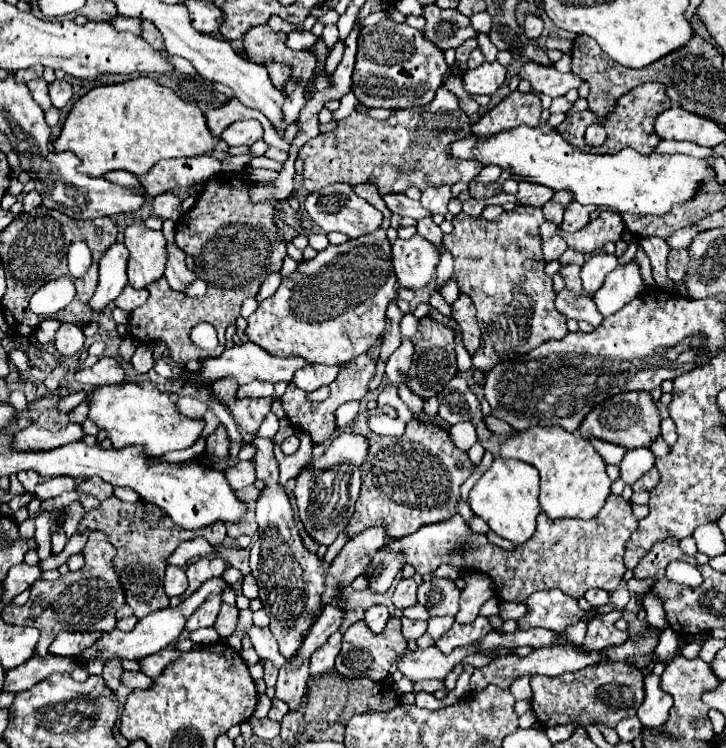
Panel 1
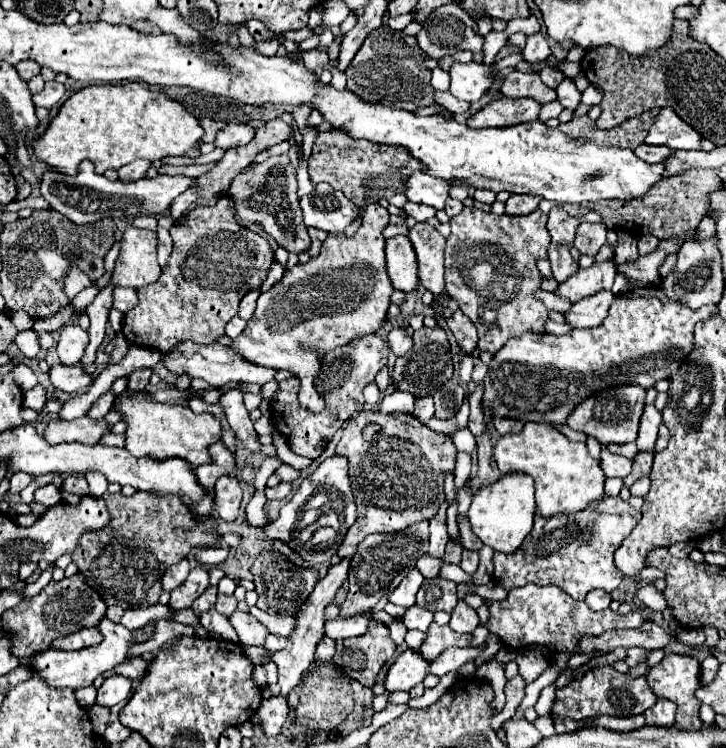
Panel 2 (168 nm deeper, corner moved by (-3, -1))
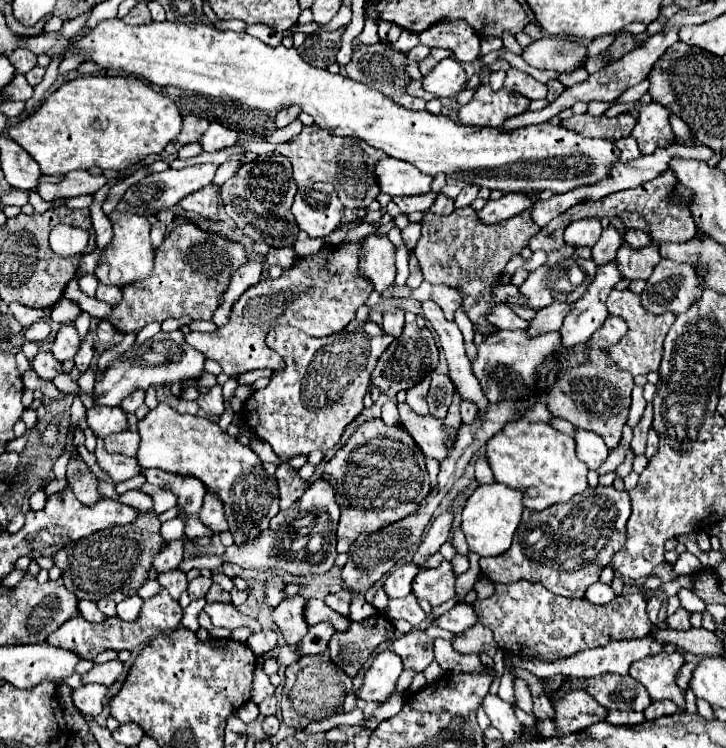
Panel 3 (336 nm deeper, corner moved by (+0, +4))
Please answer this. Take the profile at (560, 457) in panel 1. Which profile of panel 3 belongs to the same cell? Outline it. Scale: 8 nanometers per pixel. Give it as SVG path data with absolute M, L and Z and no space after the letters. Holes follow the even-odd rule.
M524 418L508 422L488 440L486 456L496 482L512 488L536 488L536 496L524 500L524 506L530 510L544 510L556 502L568 502L588 488L588 466L578 460L574 438L558 432L550 424L534 424Z

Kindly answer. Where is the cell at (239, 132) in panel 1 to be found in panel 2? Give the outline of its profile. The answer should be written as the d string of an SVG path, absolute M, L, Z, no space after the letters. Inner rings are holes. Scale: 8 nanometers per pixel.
M227 123L215 139L215 145L219 149L231 149L239 145L247 145L255 135L255 129L249 123Z

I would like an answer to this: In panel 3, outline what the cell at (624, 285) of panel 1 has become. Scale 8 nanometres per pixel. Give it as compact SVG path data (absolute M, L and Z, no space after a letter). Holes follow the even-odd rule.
M566 302L550 304L548 308L544 308L536 314L536 318L530 322L528 332L532 336L536 336L536 334L542 334L542 332L560 330L560 324L564 322L564 316L568 316L568 308L570 308L570 304L566 304Z

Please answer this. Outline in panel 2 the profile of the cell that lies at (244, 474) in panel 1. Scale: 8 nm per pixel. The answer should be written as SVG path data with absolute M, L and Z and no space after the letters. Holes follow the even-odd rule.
M219 477L215 483L215 511L221 521L235 521L241 505L241 485L233 477Z

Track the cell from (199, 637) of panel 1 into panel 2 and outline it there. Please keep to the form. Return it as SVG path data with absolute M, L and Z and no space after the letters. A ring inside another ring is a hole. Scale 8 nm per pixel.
M159 603L151 605L151 607L143 607L143 609L129 609L121 617L121 625L127 627L127 629L131 629L131 631L135 631L135 629L145 627L151 621L167 619L167 613L171 613L171 607L159 605Z

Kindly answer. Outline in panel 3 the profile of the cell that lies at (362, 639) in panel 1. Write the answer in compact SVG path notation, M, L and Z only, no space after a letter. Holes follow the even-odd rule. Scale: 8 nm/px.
M374 614L362 622L352 622L346 632L334 632L328 644L330 658L338 664L338 668L354 678L370 654L382 642L392 638L394 626L380 614Z

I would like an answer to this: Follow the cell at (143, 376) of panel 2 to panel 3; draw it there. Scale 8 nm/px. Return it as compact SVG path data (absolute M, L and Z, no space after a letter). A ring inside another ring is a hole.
M136 390L136 392L132 392L128 398L122 400L120 408L122 408L124 412L136 412L142 404L144 404L144 390Z

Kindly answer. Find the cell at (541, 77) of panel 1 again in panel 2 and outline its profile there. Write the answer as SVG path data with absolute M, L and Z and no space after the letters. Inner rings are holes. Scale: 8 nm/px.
M519 71L507 73L507 77L505 77L503 85L501 85L501 93L505 97L511 97L511 99L531 97L531 99L535 99L539 103L549 103L549 101L557 99L557 93L553 89L549 89L547 85L543 85L539 75L519 73Z

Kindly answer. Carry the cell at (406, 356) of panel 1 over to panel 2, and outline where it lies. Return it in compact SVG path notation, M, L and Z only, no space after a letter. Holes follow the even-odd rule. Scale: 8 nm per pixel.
M395 327L391 333L389 333L389 339L387 339L391 351L399 357L399 355L405 355L409 349L411 349L411 337L405 333L403 327Z

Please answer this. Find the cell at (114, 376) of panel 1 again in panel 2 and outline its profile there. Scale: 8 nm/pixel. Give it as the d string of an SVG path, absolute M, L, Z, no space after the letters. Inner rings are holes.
M53 365L51 371L49 371L49 379L51 379L51 385L59 391L65 391L65 393L81 393L85 391L89 385L91 385L91 375L87 375L79 365L73 365L73 367L67 367L67 365Z

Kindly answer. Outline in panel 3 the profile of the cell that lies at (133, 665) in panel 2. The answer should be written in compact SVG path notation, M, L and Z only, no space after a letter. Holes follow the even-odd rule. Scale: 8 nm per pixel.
M112 660L112 662L106 662L106 664L98 664L94 666L88 674L82 676L84 684L88 682L98 682L98 684L104 684L104 686L112 686L114 682L118 682L124 674L124 662L120 660Z

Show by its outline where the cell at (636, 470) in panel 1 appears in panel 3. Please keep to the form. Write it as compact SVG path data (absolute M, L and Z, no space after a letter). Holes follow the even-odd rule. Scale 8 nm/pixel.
M578 430L576 432L576 454L582 462L588 464L590 470L598 470L608 458L608 448L598 434L588 432L588 430Z

